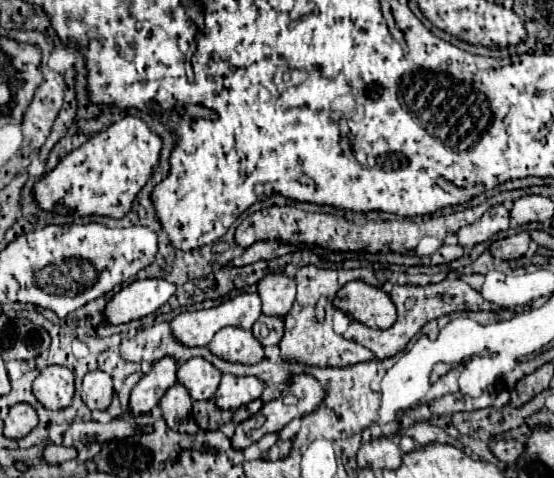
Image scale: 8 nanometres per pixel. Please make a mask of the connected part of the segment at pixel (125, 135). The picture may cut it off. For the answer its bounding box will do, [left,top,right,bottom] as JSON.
[32,116,162,219]

